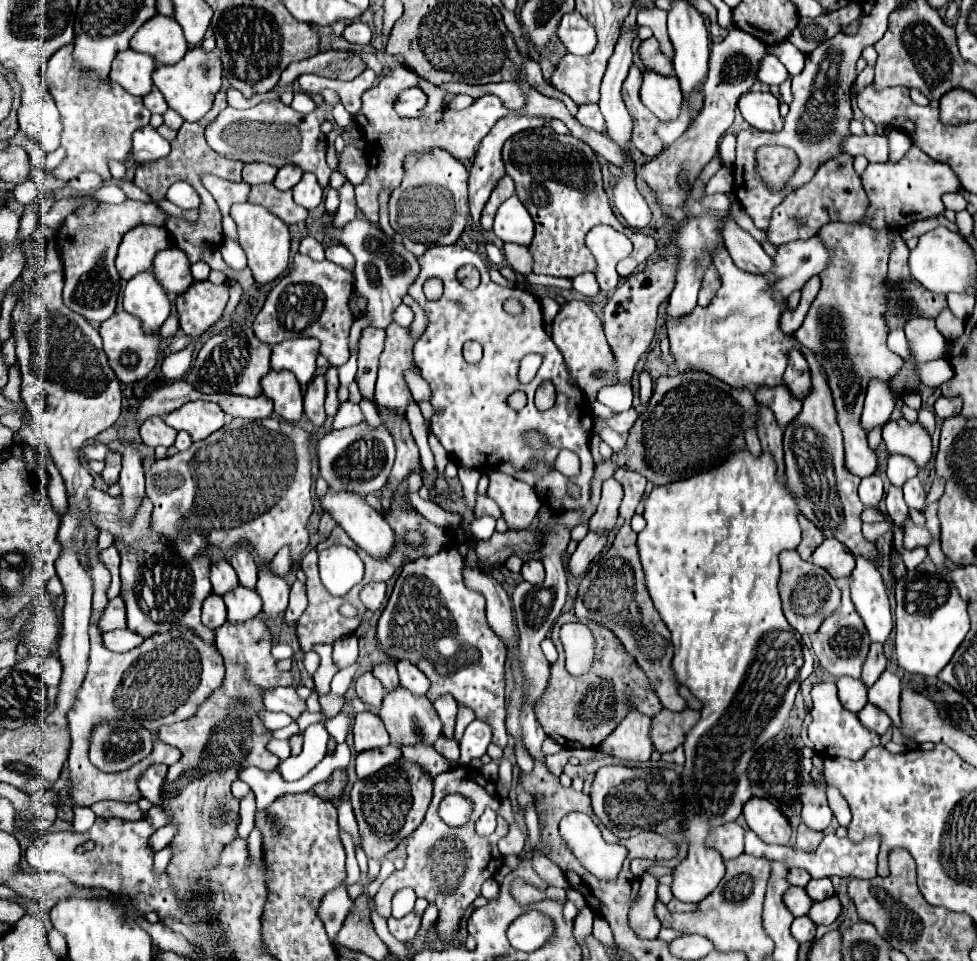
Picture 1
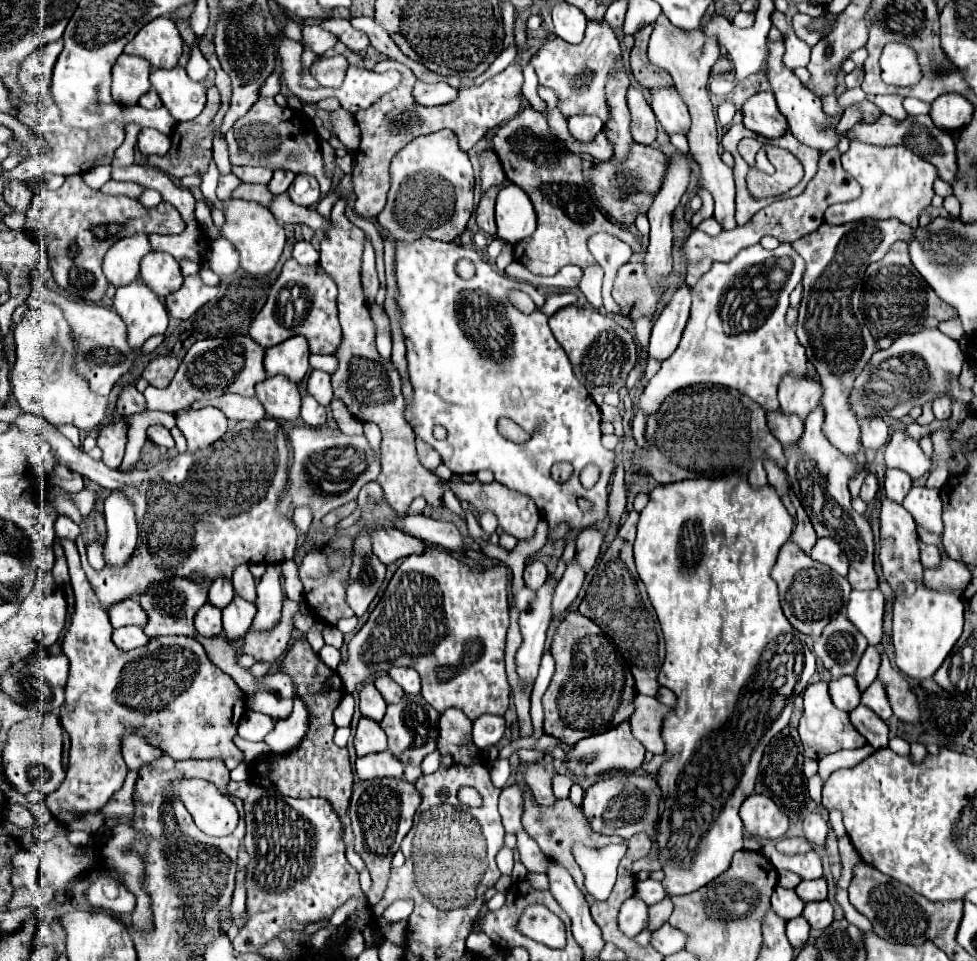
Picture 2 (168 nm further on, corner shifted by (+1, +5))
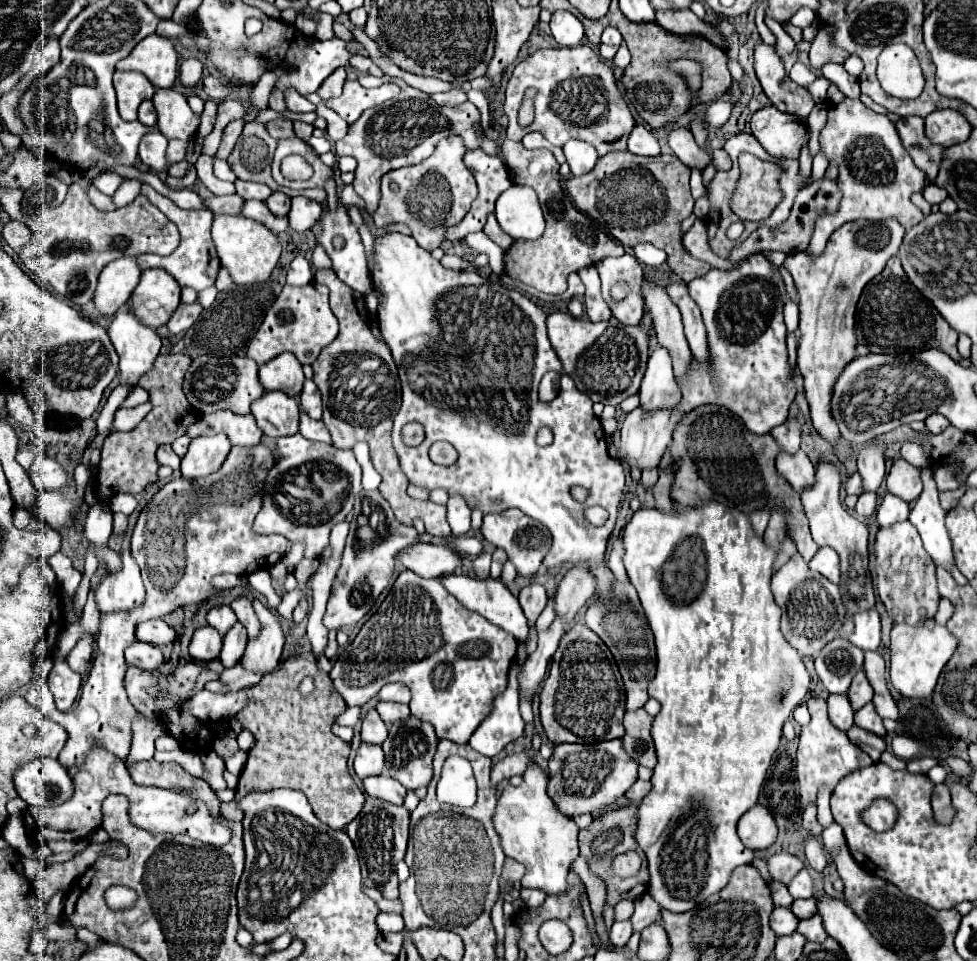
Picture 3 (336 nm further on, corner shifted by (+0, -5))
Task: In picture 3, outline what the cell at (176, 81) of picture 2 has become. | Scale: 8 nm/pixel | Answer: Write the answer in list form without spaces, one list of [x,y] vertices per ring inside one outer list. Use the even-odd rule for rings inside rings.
[[[158,89],[152,101],[158,113],[156,129],[166,139],[190,141],[194,137],[200,125],[200,117],[192,113],[182,93],[176,93],[174,89]]]

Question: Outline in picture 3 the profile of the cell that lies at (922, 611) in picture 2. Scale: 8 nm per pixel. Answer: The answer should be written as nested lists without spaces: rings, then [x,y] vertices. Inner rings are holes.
[[[926,619],[926,621],[922,621],[922,625],[894,625],[892,645],[890,645],[890,683],[892,683],[892,687],[902,697],[910,697],[910,699],[930,697],[936,687],[936,681],[938,681],[944,665],[952,657],[954,649],[956,649],[954,637],[950,637],[948,629],[944,625],[938,625],[934,619]]]

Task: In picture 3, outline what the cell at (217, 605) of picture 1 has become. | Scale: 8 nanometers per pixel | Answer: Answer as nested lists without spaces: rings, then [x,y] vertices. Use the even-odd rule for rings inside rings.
[[[206,625],[206,627],[200,627],[194,631],[188,653],[190,653],[192,661],[210,663],[220,655],[220,649],[222,649],[222,637]]]

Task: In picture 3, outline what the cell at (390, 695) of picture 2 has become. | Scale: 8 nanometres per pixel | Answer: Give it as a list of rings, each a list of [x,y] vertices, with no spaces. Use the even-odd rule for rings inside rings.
[[[380,701],[376,705],[376,711],[380,713],[380,717],[386,725],[392,725],[394,721],[402,721],[410,715],[408,705],[394,705],[394,703],[386,703],[386,701]]]

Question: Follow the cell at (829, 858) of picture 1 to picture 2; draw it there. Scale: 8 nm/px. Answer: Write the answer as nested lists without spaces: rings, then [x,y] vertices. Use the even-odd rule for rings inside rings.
[[[763,841],[761,851],[773,863],[775,869],[793,871],[793,873],[801,875],[803,879],[817,879],[817,877],[823,875],[821,855],[817,851],[799,853],[799,855],[783,855],[783,853],[779,853],[775,849],[775,843],[773,841]]]

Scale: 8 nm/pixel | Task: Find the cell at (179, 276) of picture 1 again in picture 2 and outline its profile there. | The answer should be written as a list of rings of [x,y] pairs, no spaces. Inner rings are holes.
[[[151,251],[141,261],[141,275],[139,275],[159,297],[167,297],[169,293],[177,291],[183,283],[183,273],[169,253]]]

